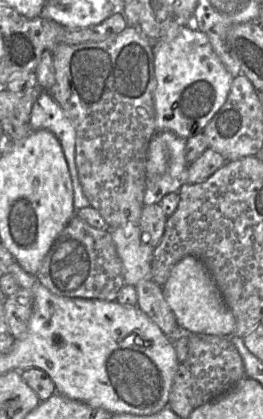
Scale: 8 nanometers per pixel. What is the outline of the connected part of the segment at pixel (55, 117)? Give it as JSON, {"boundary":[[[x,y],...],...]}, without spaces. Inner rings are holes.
{"boundary":[[[43,90],[33,103],[31,110],[31,127],[32,130],[49,130],[59,140],[71,177],[75,211],[90,206],[88,199],[83,193],[76,168],[75,128],[59,104],[46,90]]]}

